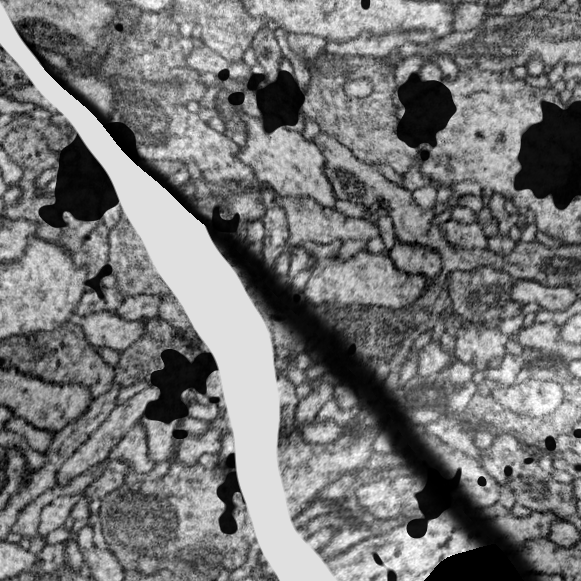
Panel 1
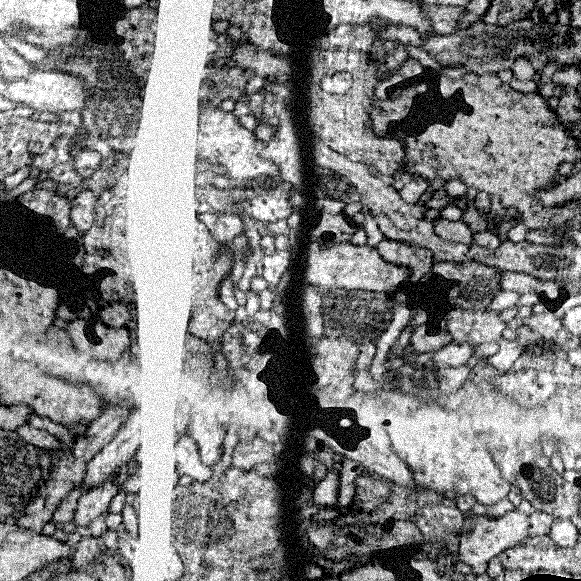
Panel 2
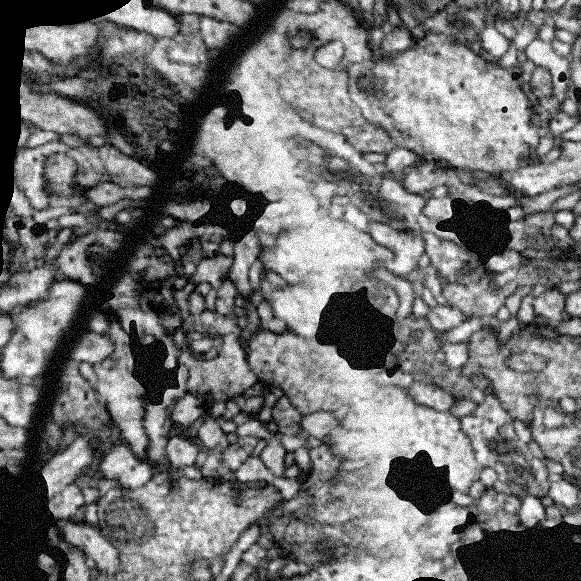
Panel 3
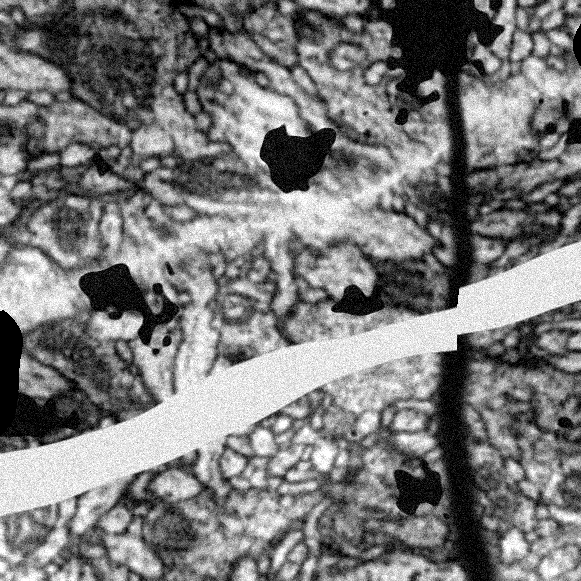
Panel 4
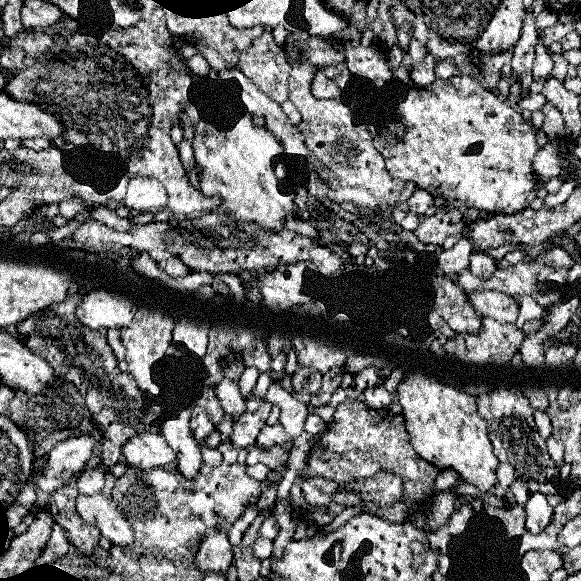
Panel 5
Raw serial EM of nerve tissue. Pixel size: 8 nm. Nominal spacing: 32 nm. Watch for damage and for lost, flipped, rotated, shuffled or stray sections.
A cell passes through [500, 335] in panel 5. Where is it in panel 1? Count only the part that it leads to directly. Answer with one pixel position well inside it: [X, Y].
[478, 348]

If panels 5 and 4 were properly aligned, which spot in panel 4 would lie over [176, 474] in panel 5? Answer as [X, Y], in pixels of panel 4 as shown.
[205, 505]

